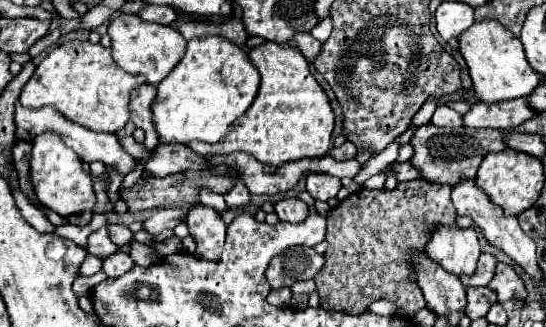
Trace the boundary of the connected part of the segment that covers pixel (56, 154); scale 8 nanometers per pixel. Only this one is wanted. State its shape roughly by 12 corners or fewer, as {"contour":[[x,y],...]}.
{"contour":[[57,133],[31,139],[39,203],[61,217],[95,205],[93,179]]}

